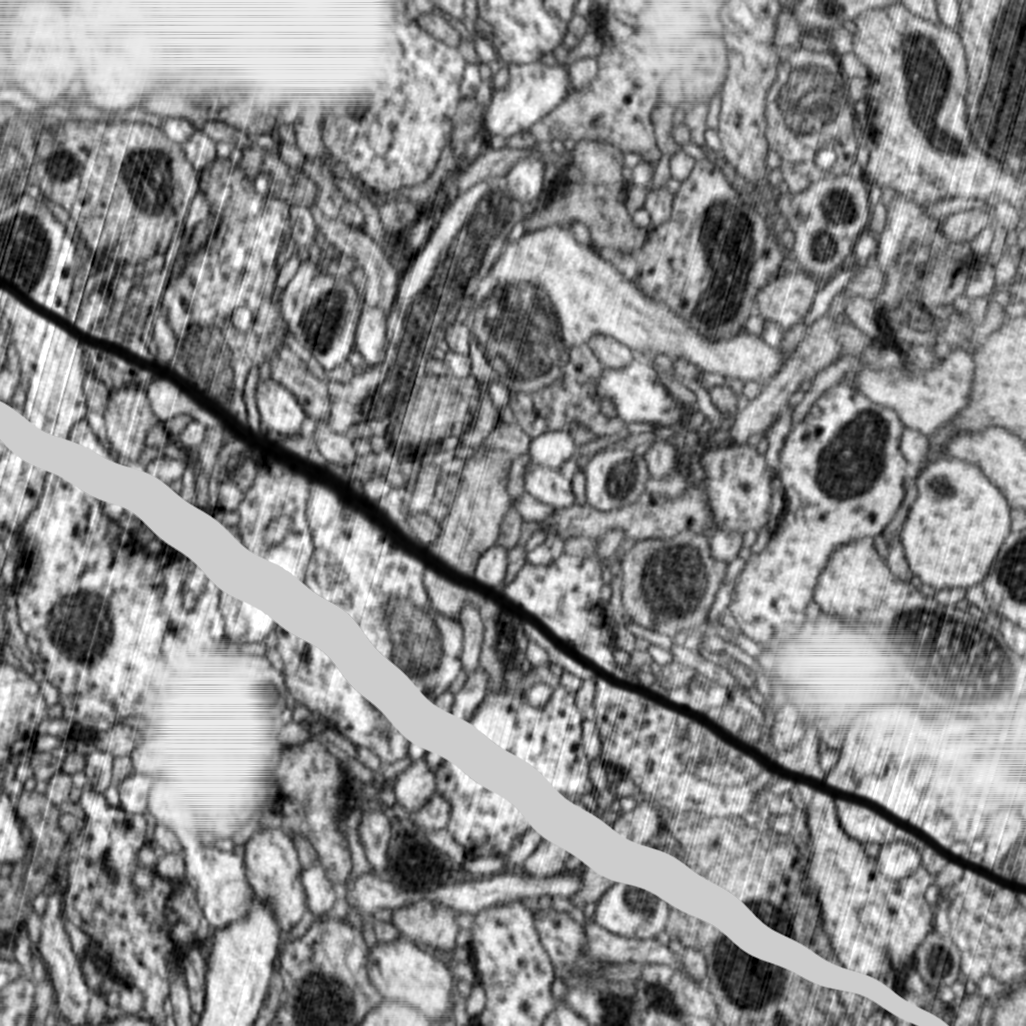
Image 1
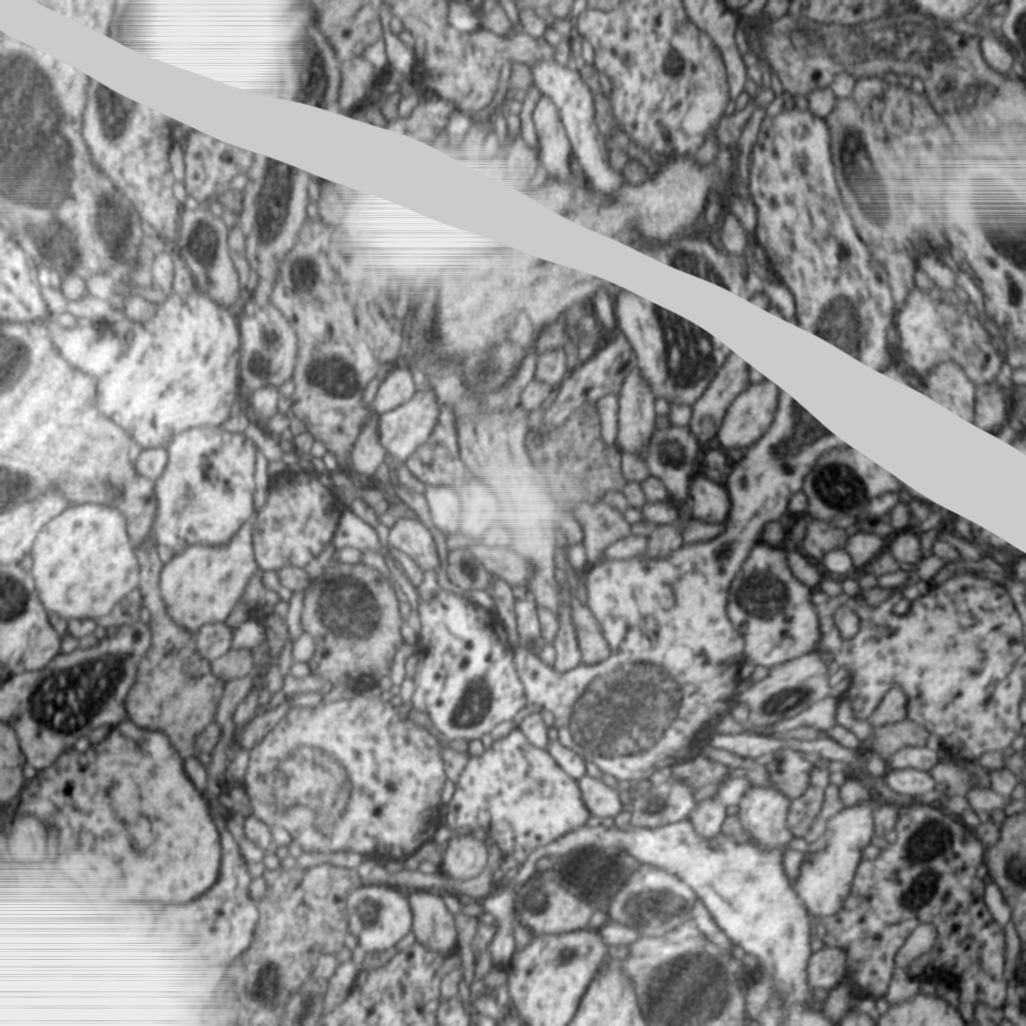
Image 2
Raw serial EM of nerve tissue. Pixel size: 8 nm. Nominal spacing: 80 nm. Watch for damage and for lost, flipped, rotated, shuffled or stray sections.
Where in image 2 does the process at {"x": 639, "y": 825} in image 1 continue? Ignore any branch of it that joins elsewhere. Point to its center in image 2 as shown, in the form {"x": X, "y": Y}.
{"x": 432, "y": 924}

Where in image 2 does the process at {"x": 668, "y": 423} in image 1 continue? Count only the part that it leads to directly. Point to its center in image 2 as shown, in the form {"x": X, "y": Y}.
{"x": 399, "y": 432}

